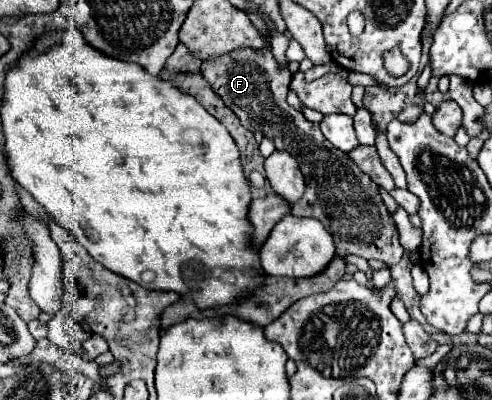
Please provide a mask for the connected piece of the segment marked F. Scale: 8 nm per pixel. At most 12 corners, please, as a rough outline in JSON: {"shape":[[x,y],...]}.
{"shape":[[237,49],[201,75],[249,131],[297,157],[295,217],[337,255],[399,263],[379,187],[287,105],[289,69]]}

